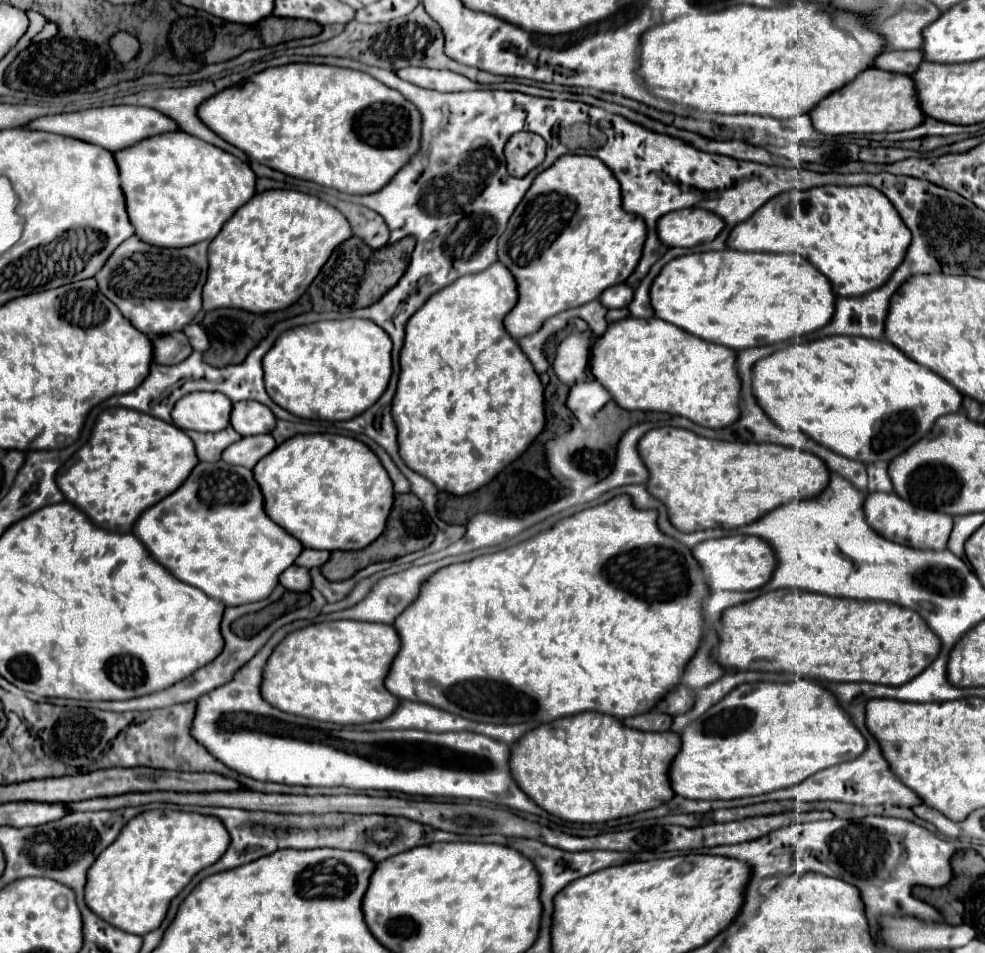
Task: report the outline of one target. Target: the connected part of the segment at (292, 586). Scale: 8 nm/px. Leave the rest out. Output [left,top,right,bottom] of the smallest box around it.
[279,566,311,592]

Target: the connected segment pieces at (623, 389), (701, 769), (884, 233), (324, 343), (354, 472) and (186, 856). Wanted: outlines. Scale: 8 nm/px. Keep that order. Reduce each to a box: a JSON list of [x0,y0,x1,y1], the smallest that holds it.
[[591,318,741,428],[671,678,867,800],[727,186,911,296],[265,320,393,422],[253,434,395,552],[85,810,229,936]]

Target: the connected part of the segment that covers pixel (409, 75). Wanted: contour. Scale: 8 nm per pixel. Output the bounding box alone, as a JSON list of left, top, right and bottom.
[395,68,483,92]

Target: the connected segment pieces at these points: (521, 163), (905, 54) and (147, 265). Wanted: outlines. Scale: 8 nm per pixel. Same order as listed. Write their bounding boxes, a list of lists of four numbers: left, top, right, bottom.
[[505,132,545,178],[875,50,923,74],[95,236,209,338]]

